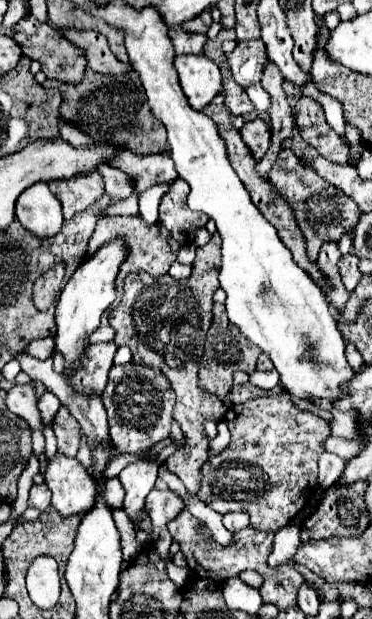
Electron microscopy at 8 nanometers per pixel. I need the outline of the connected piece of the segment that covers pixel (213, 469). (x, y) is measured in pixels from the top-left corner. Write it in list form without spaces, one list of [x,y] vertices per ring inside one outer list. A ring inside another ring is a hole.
[[[286,392],[234,404],[228,408],[224,420],[230,426],[232,440],[222,452],[208,454],[208,460],[202,466],[202,482],[196,496],[220,514],[238,510],[248,512],[250,526],[258,530],[280,530],[288,526],[318,488],[318,458],[324,452],[326,438],[330,436],[330,424],[312,412],[298,410]]]

